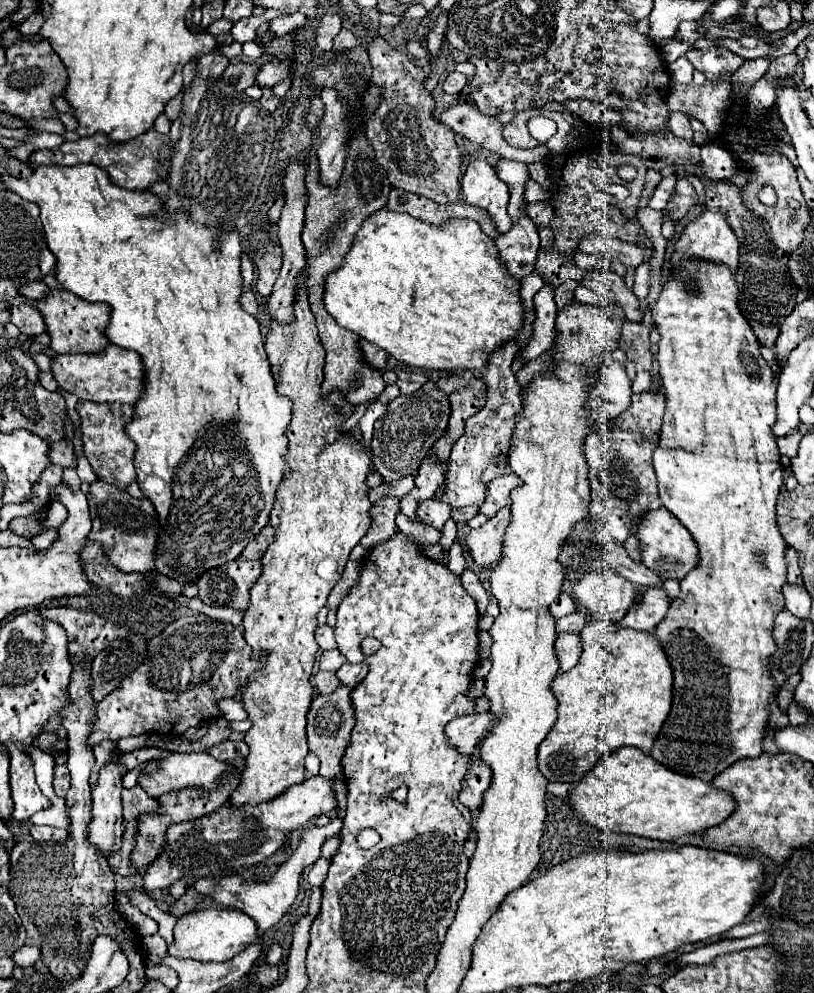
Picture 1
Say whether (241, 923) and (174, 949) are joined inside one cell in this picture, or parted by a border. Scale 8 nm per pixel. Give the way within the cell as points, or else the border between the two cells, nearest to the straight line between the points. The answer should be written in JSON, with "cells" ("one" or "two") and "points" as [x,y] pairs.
{"cells":"one","points":[[206,932]]}

